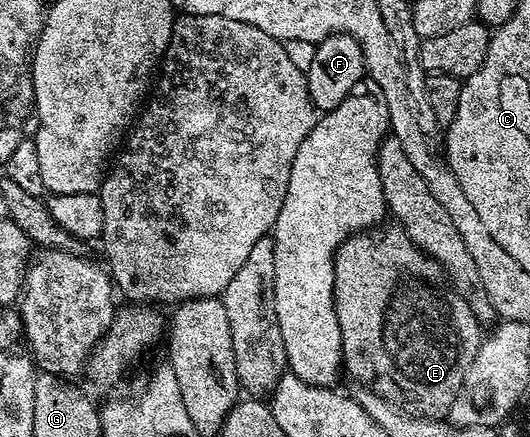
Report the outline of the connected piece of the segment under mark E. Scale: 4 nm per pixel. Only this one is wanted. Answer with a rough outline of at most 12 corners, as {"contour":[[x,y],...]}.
{"contour":[[398,224],[334,260],[343,369],[447,415],[482,324]]}

